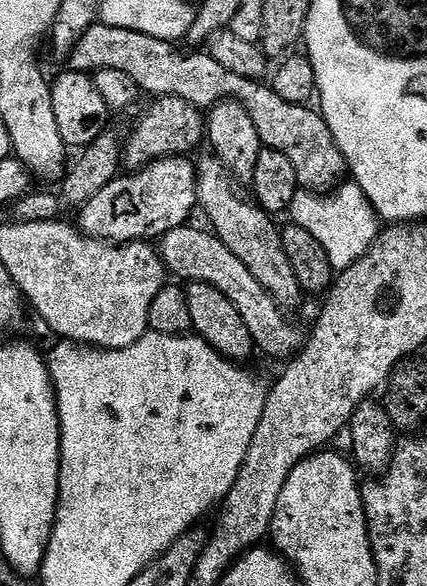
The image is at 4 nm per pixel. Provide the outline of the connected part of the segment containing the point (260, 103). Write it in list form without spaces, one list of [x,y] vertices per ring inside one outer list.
[[[96,21],[88,30],[84,33],[84,37],[80,37],[80,41],[78,42],[78,46],[76,48],[76,60],[78,59],[78,63],[76,63],[77,70],[85,71],[87,73],[93,73],[95,71],[99,71],[100,69],[120,69],[124,73],[128,73],[128,77],[132,77],[132,81],[136,81],[136,85],[146,94],[146,91],[150,95],[150,97],[173,97],[176,99],[183,99],[184,101],[188,101],[193,105],[193,107],[197,107],[199,109],[209,109],[214,106],[216,103],[225,102],[227,99],[234,100],[238,102],[241,107],[243,107],[248,113],[249,117],[252,119],[252,125],[256,125],[256,135],[259,140],[266,141],[266,139],[270,139],[270,143],[268,143],[269,150],[271,151],[279,151],[280,153],[284,153],[284,157],[288,157],[288,161],[292,161],[292,169],[296,169],[296,177],[298,178],[299,184],[303,188],[306,189],[330,189],[335,186],[339,182],[339,179],[336,178],[336,173],[344,173],[347,170],[346,166],[346,158],[342,156],[342,151],[336,145],[336,141],[332,137],[332,129],[328,129],[328,125],[324,121],[324,117],[317,110],[313,111],[313,106],[303,105],[300,103],[289,103],[288,101],[284,101],[284,97],[280,97],[276,91],[273,89],[273,86],[269,84],[265,84],[261,80],[250,79],[239,77],[236,73],[228,73],[226,69],[222,65],[217,64],[215,60],[209,55],[209,52],[200,51],[200,53],[186,53],[184,51],[174,51],[176,49],[174,43],[166,43],[163,39],[153,39],[152,37],[148,37],[144,33],[136,33],[135,31],[129,31],[128,29],[116,29],[112,25],[108,25],[107,23]]]

